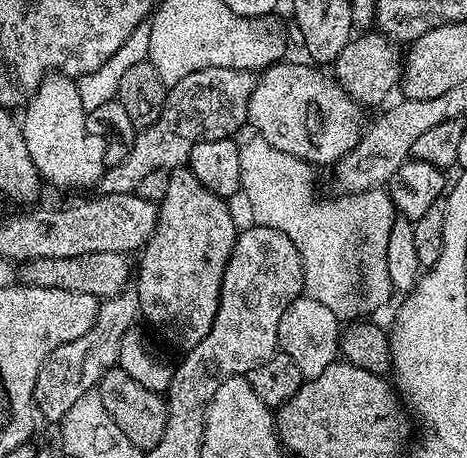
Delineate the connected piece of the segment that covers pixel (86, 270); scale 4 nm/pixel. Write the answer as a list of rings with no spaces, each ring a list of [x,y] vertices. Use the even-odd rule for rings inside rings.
[[[89,252],[81,256],[34,258],[32,262],[24,262],[18,267],[17,278],[24,286],[61,288],[65,292],[85,292],[89,296],[104,300],[128,289],[133,278],[131,260],[128,255],[117,252]]]

